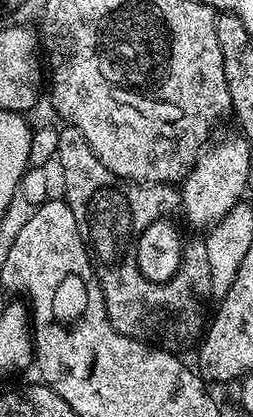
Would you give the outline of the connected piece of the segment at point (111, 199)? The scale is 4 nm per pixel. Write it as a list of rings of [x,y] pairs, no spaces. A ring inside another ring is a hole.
[[[63,126],[58,129],[58,135],[54,155],[65,170],[67,204],[75,204],[75,188],[79,188],[79,192],[91,192],[91,200],[83,200],[83,212],[91,212],[91,208],[99,204],[99,208],[95,208],[95,212],[99,212],[99,224],[91,224],[91,220],[87,220],[87,228],[91,228],[87,236],[91,236],[91,240],[86,245],[91,256],[99,256],[99,260],[107,264],[107,268],[95,268],[95,275],[99,277],[109,322],[121,334],[135,340],[154,342],[168,350],[179,350],[182,344],[194,345],[204,335],[209,323],[207,300],[212,299],[206,243],[202,239],[188,239],[183,261],[179,263],[174,278],[164,284],[151,284],[144,276],[135,276],[135,272],[131,272],[131,264],[119,264],[119,260],[123,260],[123,244],[115,244],[115,236],[107,236],[107,240],[103,240],[103,232],[127,232],[127,204],[131,204],[131,220],[135,220],[135,204],[143,204],[143,208],[139,208],[139,224],[143,224],[143,220],[152,224],[160,218],[170,217],[170,212],[180,207],[180,189],[170,184],[137,184],[118,179],[95,157],[81,130]],[[87,204],[91,204],[91,208],[87,208]],[[111,212],[115,212],[115,216],[111,216]]]

